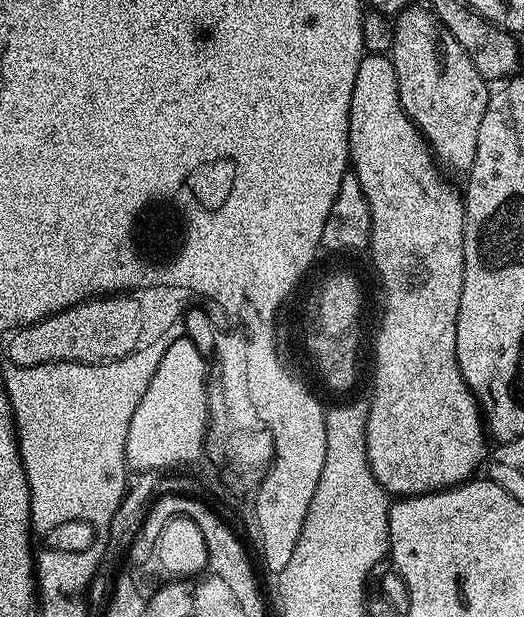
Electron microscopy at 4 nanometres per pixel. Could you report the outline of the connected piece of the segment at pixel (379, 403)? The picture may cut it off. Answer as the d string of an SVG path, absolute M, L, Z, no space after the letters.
M366 54L363 55L360 66L356 70L356 82L352 86L352 102L350 103L350 164L352 165L352 174L360 182L360 190L364 190L364 196L368 198L368 208L370 210L370 242L368 245L369 258L374 259L374 268L378 271L378 276L382 279L382 288L386 291L386 313L382 316L382 325L378 328L378 341L374 344L374 397L368 400L368 411L366 413L366 453L368 454L368 462L372 474L376 478L376 482L380 482L380 486L387 494L394 498L405 498L408 496L423 496L429 492L440 492L448 488L457 488L460 484L465 484L467 480L475 475L474 472L478 468L478 463L485 461L488 456L488 447L486 448L486 440L488 441L488 428L484 423L484 412L478 402L478 397L470 391L470 387L464 382L464 378L460 374L460 366L456 358L456 318L458 317L458 307L460 306L460 294L462 293L462 283L464 282L464 230L466 229L466 201L463 193L458 192L441 176L443 173L436 167L436 157L430 151L430 145L422 132L408 118L408 114L402 108L401 102L398 100L398 75L394 72L394 65L386 54Z

